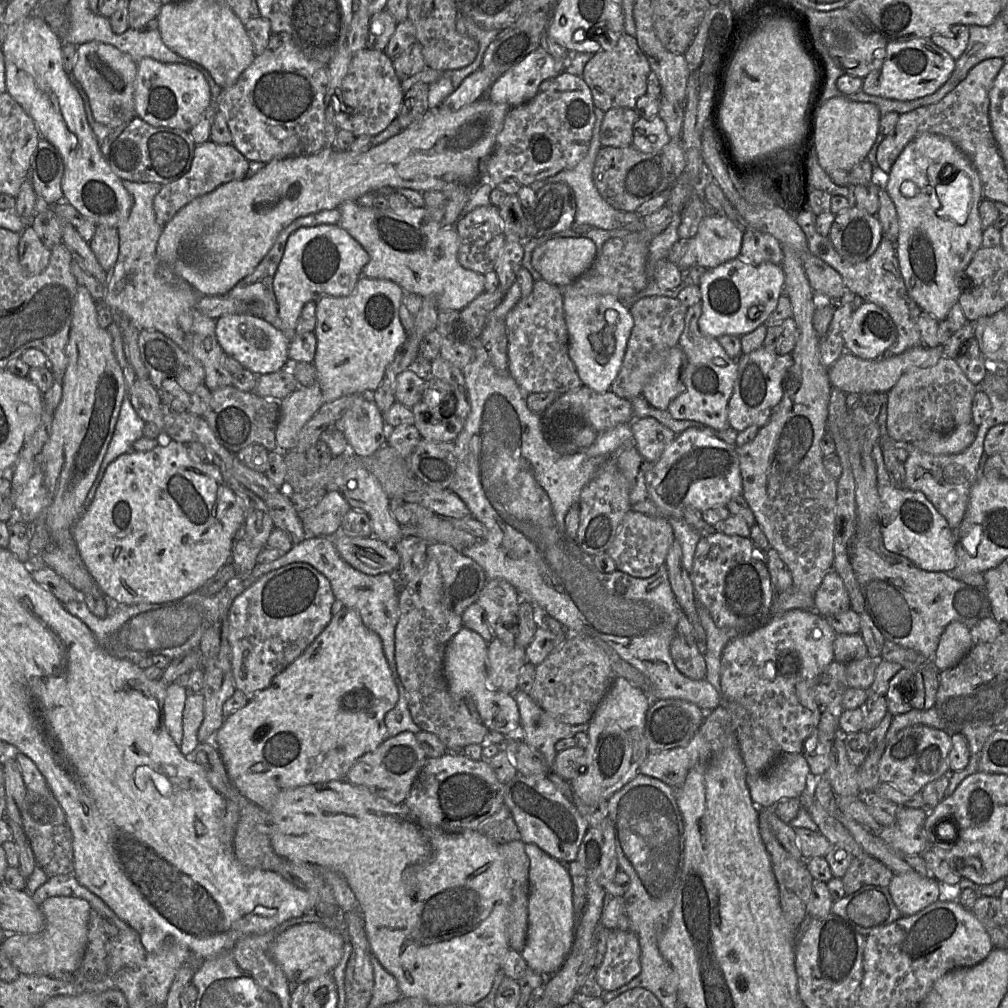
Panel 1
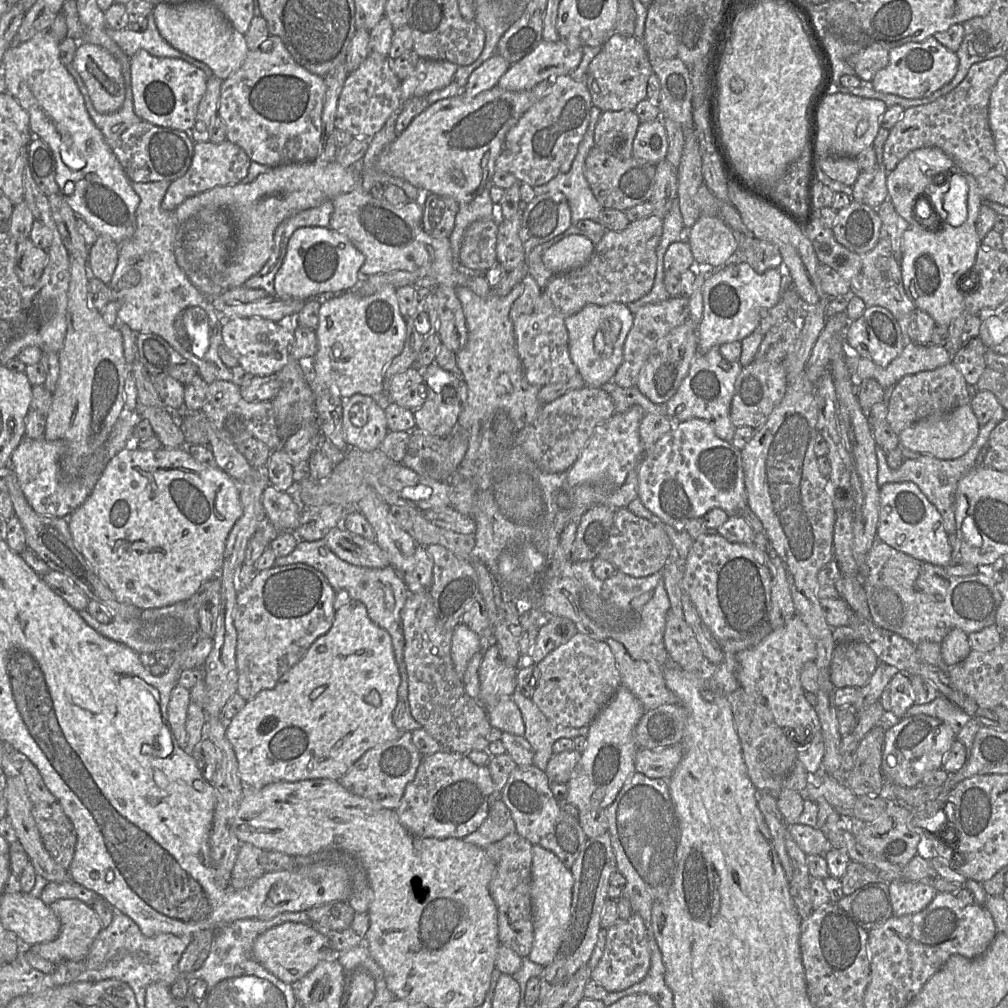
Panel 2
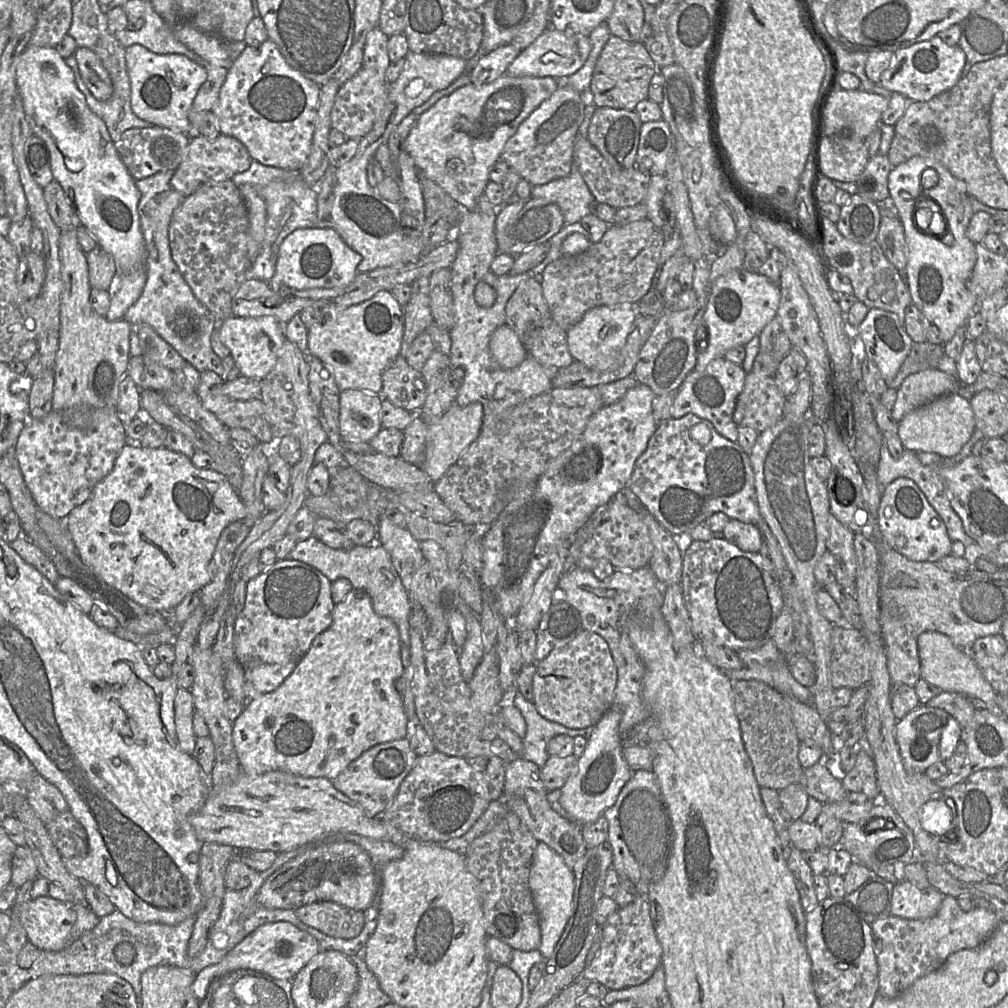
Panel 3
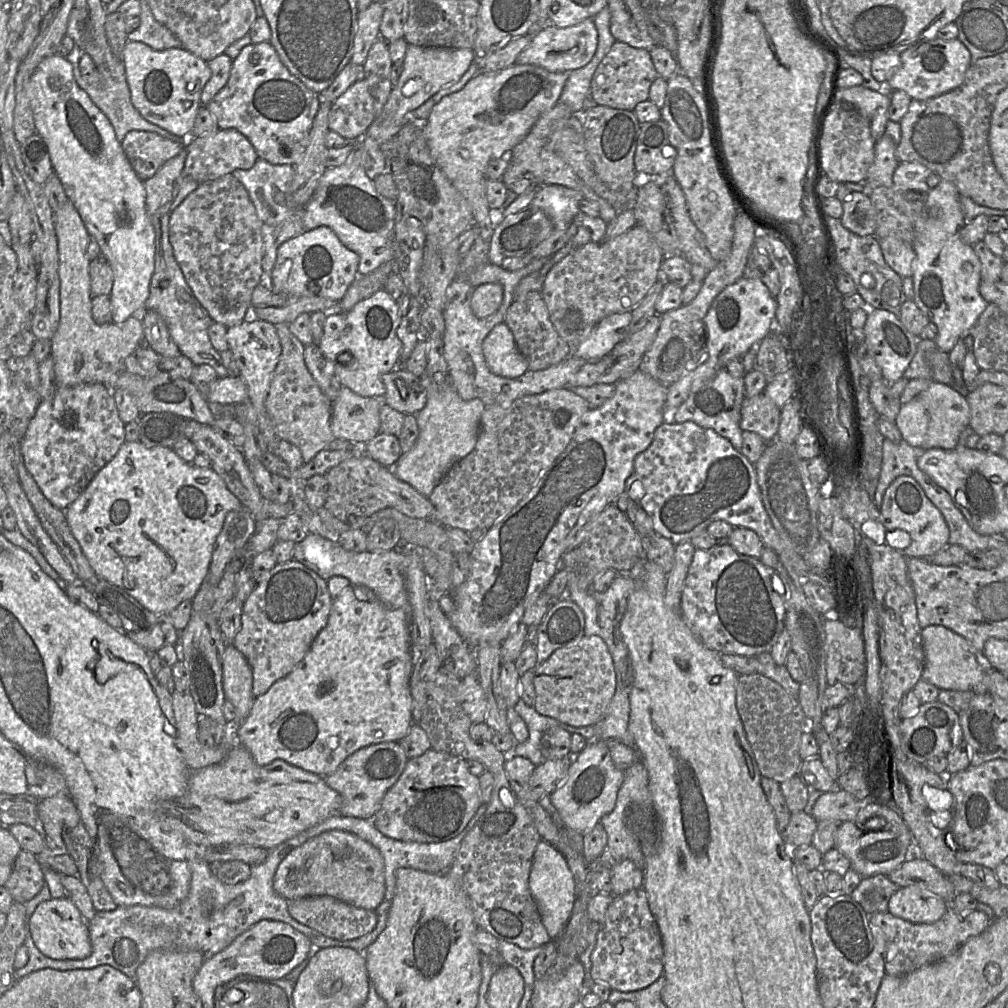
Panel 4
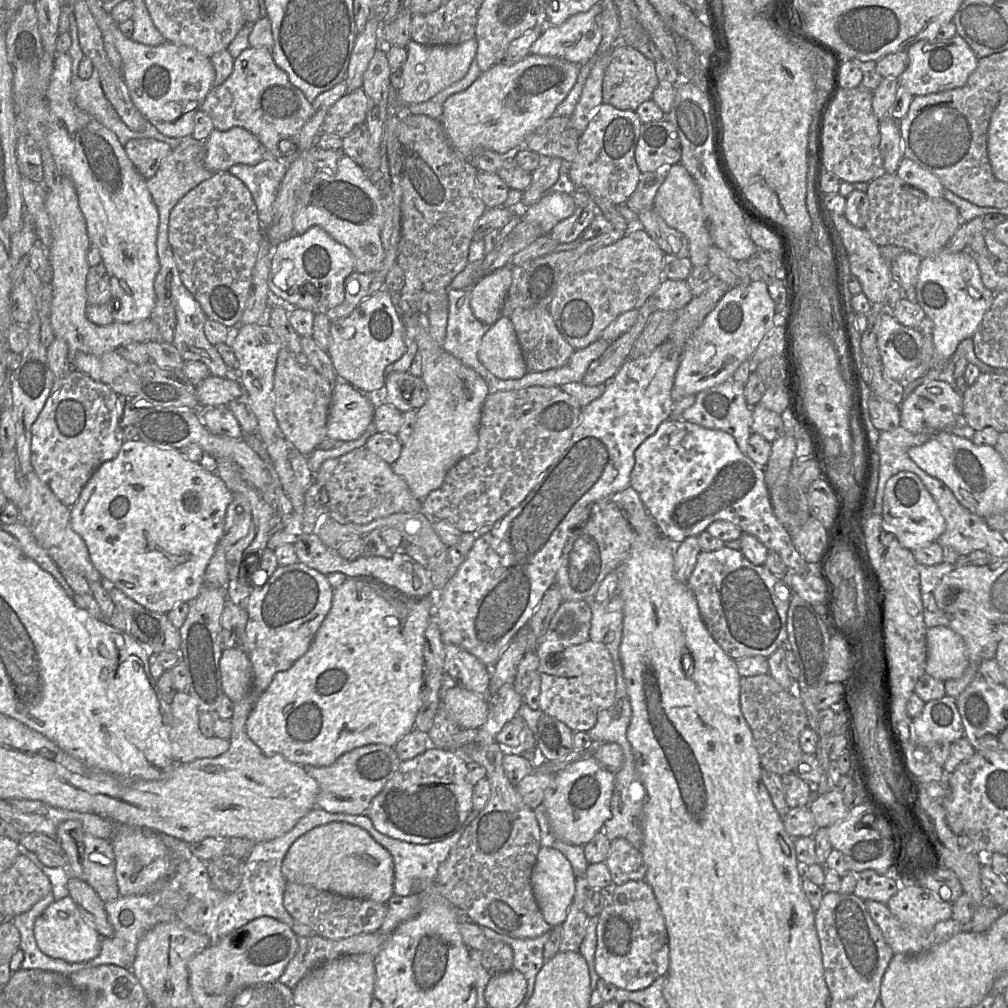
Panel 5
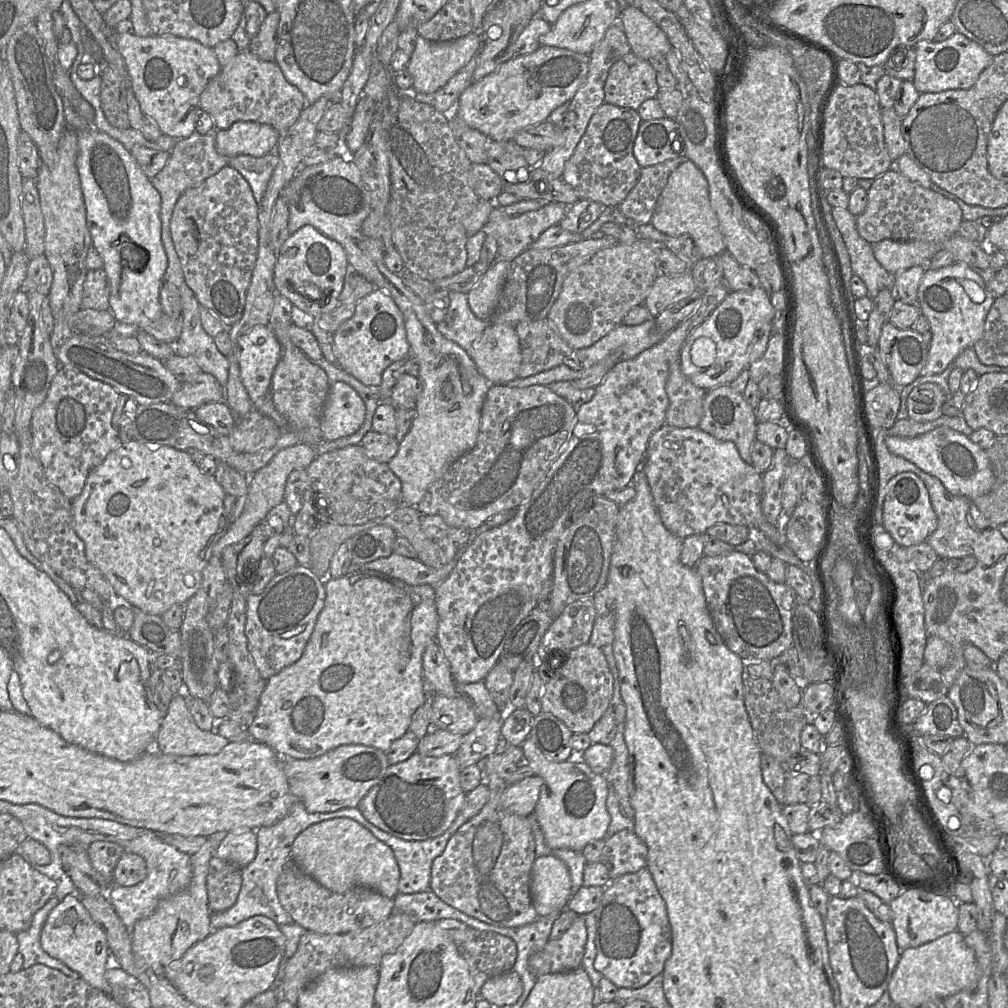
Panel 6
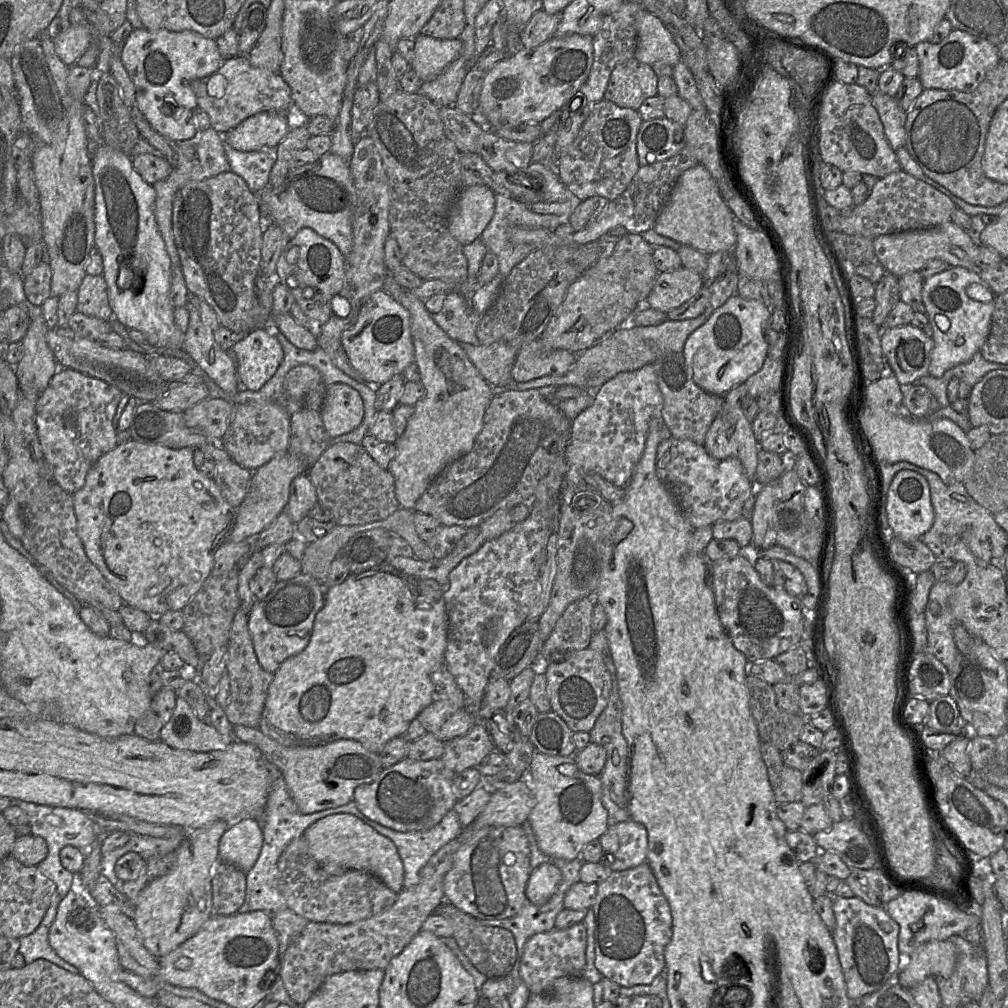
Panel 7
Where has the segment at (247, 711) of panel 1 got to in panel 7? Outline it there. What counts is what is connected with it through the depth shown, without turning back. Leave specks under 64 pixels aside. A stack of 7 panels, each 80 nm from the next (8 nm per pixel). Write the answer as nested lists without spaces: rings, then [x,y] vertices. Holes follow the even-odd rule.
[[[386,561],[360,573],[351,573],[341,584],[326,589],[324,605],[316,614],[312,635],[306,648],[286,659],[274,673],[258,729],[286,747],[316,747],[338,740],[355,740],[367,750],[379,754],[389,740],[401,737],[412,720],[435,700],[431,674],[445,664],[447,632],[444,588],[436,580],[409,575]]]

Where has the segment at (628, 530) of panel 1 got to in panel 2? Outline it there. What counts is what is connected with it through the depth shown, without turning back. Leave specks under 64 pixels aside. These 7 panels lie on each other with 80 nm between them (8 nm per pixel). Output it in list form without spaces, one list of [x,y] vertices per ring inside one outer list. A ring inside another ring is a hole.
[[[622,507],[616,509],[608,541],[597,557],[611,562],[629,576],[641,578],[661,571],[671,553],[672,543],[663,529]]]

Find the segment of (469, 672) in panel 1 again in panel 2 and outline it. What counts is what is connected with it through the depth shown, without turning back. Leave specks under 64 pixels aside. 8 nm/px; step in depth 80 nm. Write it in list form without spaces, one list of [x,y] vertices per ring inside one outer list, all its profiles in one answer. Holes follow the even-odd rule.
[[[460,622],[453,630],[451,642],[451,658],[460,678],[464,675],[472,656],[480,650],[480,636]],[[511,698],[501,699],[493,706],[484,707],[491,727],[495,727],[502,732],[524,736],[525,725],[521,712]]]

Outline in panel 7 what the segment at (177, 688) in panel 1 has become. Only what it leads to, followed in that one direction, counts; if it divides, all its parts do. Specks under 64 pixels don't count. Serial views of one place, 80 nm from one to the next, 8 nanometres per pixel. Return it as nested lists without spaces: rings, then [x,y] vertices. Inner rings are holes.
[[[177,696],[170,720],[160,732],[160,741],[173,749],[194,752],[225,750],[232,739],[200,721],[188,703]]]

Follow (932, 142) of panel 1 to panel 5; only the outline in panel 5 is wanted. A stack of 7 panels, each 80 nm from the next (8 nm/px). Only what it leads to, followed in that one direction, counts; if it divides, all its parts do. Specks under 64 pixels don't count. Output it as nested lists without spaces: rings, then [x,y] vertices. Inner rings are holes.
[[[903,157],[896,171],[897,176],[908,185],[924,192],[928,197],[943,197],[945,188],[930,171],[913,160]],[[945,249],[921,259],[916,284],[917,302],[934,324],[932,333],[936,353],[950,359],[959,343],[972,338],[994,300],[981,279],[975,255],[969,250],[951,253]]]

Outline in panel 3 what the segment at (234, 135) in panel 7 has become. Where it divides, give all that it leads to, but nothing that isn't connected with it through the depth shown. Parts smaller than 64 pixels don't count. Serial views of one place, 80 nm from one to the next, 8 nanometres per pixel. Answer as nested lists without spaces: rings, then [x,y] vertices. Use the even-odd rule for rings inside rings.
[[[221,133],[215,139],[203,135],[190,138],[187,153],[171,179],[171,187],[186,197],[206,183],[231,180],[237,173],[248,170],[251,162],[245,145],[233,136]]]

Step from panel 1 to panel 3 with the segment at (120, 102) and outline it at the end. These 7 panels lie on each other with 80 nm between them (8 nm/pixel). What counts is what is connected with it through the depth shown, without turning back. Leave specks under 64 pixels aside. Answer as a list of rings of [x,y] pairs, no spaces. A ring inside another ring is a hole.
[[[77,47],[75,57],[81,77],[92,95],[100,101],[108,100],[113,94],[113,84],[99,57],[86,47]]]

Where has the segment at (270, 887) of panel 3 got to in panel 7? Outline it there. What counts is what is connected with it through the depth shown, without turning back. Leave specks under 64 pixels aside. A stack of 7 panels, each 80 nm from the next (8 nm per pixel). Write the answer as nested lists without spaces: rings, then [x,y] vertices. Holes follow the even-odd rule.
[[[335,814],[310,825],[303,833],[311,856],[329,875],[341,875],[349,870],[366,871],[379,878],[390,890],[400,893],[403,889],[404,867],[395,844],[374,828],[352,814]]]

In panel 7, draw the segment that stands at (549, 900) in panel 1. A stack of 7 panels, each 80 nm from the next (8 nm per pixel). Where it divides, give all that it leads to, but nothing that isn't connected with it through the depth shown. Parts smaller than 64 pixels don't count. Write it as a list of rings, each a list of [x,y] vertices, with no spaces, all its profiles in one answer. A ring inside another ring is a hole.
[[[542,863],[531,871],[526,896],[534,905],[544,905],[556,891],[562,874],[551,863]]]

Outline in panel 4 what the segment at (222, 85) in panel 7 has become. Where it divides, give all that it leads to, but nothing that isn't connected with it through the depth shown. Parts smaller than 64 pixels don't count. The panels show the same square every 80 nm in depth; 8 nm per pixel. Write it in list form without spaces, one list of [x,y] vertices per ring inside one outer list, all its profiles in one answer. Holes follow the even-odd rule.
[[[270,42],[250,43],[233,60],[225,86],[205,106],[219,129],[233,128],[245,135],[254,146],[258,158],[276,165],[295,165],[302,158],[309,142],[313,121],[320,106],[318,94],[289,72]]]

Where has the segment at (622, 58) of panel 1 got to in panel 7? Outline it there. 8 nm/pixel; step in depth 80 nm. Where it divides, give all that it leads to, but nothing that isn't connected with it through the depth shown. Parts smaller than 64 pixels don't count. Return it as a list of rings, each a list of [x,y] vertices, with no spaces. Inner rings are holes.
[[[633,57],[613,69],[604,99],[622,108],[638,110],[645,99],[657,95],[658,76],[651,65]]]

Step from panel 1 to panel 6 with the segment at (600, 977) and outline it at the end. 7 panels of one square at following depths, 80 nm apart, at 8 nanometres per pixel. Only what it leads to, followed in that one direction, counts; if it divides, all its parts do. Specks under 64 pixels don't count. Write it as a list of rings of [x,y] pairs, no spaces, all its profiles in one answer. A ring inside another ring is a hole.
[[[648,868],[612,879],[593,912],[596,920],[595,969],[618,988],[640,988],[663,972],[672,949],[664,899]]]

